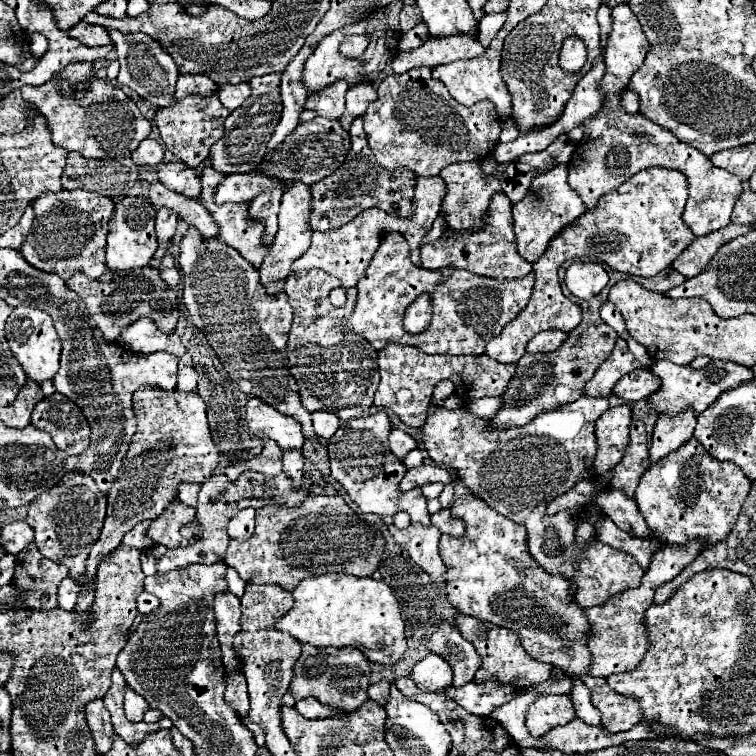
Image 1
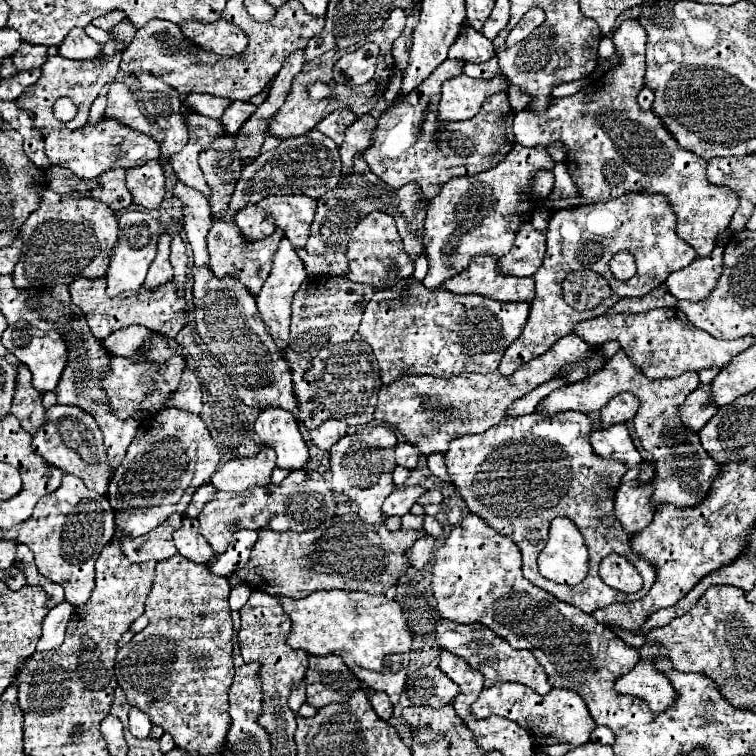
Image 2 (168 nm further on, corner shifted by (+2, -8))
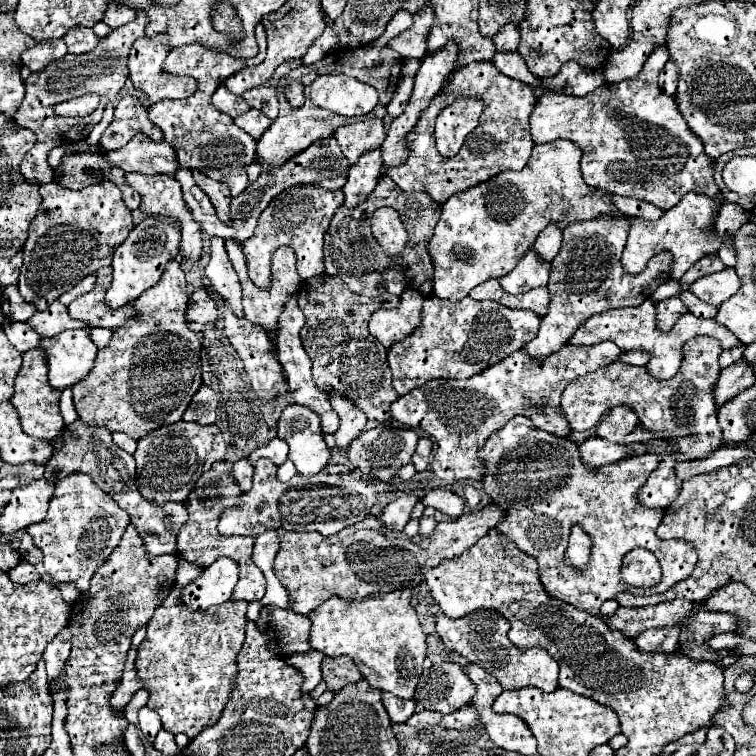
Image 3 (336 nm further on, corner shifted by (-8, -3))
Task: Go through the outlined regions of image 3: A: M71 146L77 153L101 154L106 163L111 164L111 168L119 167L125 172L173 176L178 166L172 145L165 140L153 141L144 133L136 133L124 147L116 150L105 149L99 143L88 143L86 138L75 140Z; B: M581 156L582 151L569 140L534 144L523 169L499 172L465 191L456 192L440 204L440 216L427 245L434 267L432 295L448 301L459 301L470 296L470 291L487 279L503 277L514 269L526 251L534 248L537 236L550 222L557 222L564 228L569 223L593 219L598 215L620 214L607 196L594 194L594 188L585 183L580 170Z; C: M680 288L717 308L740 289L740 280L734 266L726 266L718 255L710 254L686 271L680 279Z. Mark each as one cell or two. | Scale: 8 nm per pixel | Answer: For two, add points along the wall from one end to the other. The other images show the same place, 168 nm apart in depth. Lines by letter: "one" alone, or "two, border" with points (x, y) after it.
A: one
B: one
C: two, border (726, 266), (696, 278), (688, 286), (688, 289)

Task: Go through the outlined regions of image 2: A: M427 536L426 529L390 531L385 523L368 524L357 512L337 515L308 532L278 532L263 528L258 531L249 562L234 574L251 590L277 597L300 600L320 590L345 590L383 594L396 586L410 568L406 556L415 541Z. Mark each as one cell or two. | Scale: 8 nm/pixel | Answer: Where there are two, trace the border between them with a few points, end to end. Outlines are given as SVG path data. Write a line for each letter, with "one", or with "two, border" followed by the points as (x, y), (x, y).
A: one

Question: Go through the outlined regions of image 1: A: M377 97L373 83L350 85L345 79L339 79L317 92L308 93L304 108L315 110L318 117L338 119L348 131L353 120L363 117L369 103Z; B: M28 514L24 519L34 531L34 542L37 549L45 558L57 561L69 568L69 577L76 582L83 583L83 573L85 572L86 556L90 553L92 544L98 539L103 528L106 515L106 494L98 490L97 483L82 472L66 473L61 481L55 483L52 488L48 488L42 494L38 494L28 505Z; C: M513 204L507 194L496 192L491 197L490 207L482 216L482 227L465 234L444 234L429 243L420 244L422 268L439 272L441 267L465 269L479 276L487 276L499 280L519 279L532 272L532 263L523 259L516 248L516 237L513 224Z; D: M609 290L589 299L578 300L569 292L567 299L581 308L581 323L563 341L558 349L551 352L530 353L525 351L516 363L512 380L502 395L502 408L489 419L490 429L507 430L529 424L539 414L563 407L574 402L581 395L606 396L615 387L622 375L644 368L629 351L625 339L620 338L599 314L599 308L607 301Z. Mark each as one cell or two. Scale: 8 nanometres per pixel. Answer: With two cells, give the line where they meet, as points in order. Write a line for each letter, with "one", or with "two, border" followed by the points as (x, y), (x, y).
A: two, border (350, 85), (345, 93), (344, 109), (338, 119)
B: one
C: one
D: two, border (619, 337), (614, 343), (608, 358), (584, 385), (583, 393)

